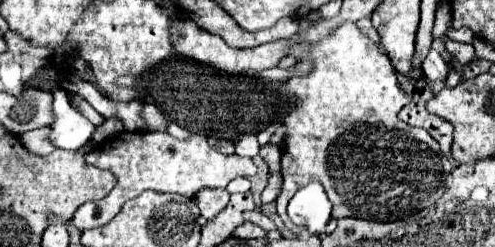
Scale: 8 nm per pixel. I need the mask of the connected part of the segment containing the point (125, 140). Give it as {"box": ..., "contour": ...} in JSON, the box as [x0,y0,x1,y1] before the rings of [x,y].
{"box":[72,131,258,231],"contour":[[[124,131],[120,137],[104,143],[102,147],[98,147],[94,153],[88,153],[86,155],[88,163],[96,165],[100,169],[108,169],[110,173],[114,173],[116,177],[116,187],[100,201],[88,201],[80,206],[74,214],[72,223],[84,231],[84,229],[92,229],[92,227],[100,227],[104,223],[108,223],[120,209],[122,205],[140,195],[142,191],[146,189],[152,189],[152,191],[158,191],[158,193],[180,193],[184,197],[194,197],[200,189],[204,187],[226,187],[228,181],[232,181],[234,177],[252,177],[258,173],[256,165],[252,159],[244,159],[244,157],[238,157],[236,153],[234,155],[224,155],[224,153],[218,153],[214,151],[208,143],[206,143],[206,137],[200,135],[200,133],[194,133],[190,135],[188,139],[176,139],[172,137],[170,133],[150,133],[150,131],[134,131],[134,133],[128,133]]]}

